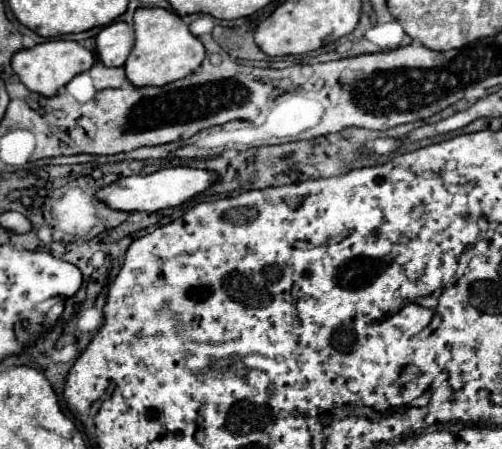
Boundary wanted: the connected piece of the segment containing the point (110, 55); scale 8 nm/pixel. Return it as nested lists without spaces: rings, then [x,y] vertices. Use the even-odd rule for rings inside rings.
[[[115,21],[103,27],[97,35],[97,55],[107,67],[121,67],[133,47],[133,41],[133,27],[123,21]]]

